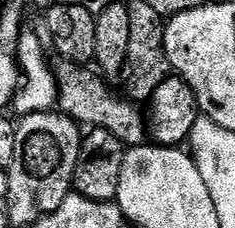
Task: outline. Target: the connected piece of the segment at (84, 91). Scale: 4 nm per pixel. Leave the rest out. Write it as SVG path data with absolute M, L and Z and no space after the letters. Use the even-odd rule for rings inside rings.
M61 61L58 64L55 67L55 76L57 107L61 114L69 116L82 128L98 127L107 133L111 133L111 137L115 137L126 149L146 146L147 119L138 104L125 97L121 97L121 100L117 103L116 97L109 92L109 87L105 84L108 82L96 70L80 63L68 61ZM89 69L90 71L88 71Z

